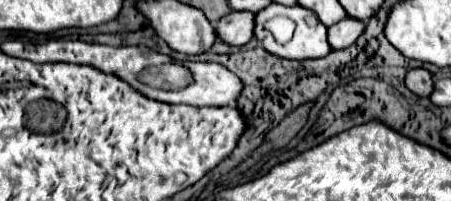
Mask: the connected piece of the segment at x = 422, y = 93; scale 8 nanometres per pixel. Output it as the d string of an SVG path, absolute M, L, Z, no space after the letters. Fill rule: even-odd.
M411 69L405 75L405 85L409 91L413 91L419 97L429 97L429 93L433 91L433 79L431 73L425 69Z

